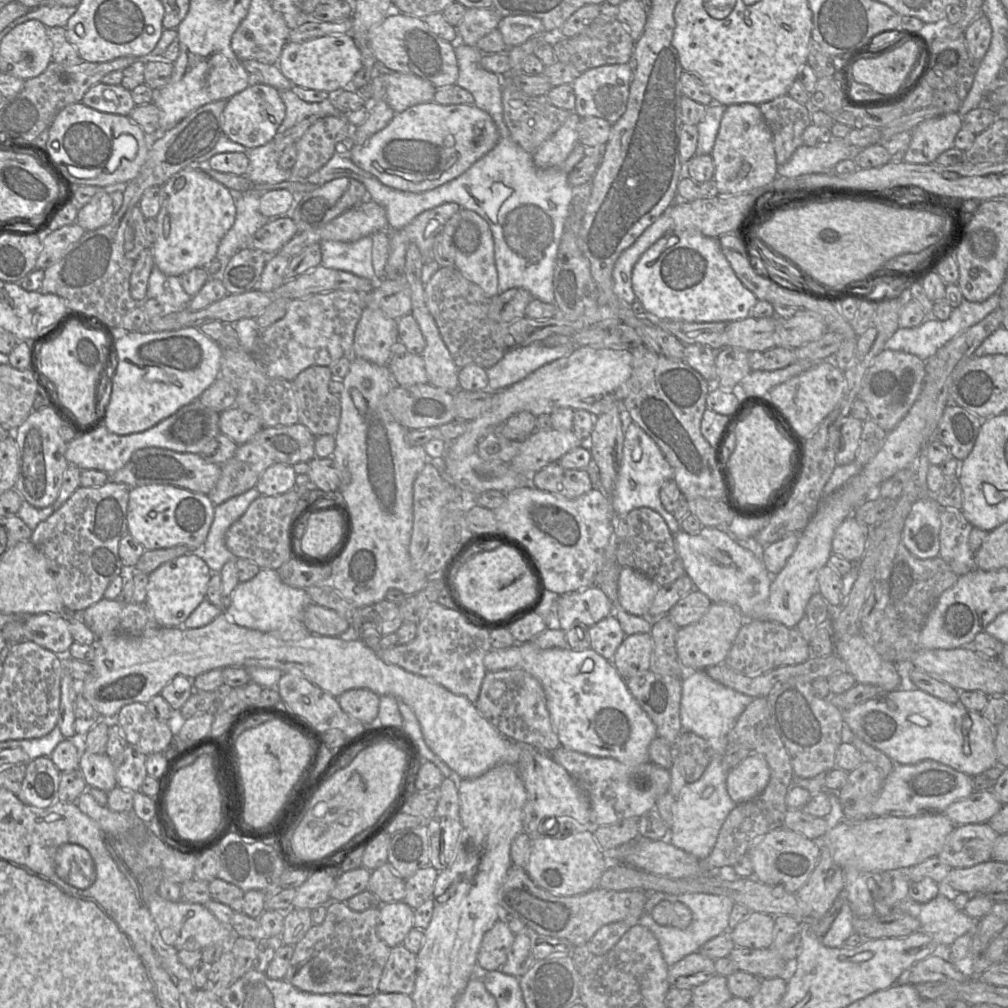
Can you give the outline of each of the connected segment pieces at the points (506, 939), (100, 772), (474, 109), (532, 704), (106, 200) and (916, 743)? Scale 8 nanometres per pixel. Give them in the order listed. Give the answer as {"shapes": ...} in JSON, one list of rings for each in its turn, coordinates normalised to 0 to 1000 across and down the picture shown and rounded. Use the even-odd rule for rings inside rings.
{"shapes":[[[[493,913],[479,929],[474,946],[474,962],[484,964],[494,962],[503,952],[511,927],[498,914]]],[[[81,745],[78,763],[87,781],[93,781],[108,787],[116,780],[112,754],[105,748]]],[[[428,100],[393,112],[382,127],[360,144],[346,143],[346,156],[385,186],[419,191],[459,173],[488,149],[494,139],[490,119],[470,103],[438,104]]],[[[517,664],[483,667],[470,697],[475,707],[498,729],[511,735],[528,739],[534,745],[546,747],[556,740],[537,678],[524,667]]],[[[111,188],[95,191],[83,204],[78,204],[75,221],[84,229],[95,228],[109,220],[113,213]]],[[[890,683],[850,698],[836,706],[837,718],[845,728],[880,749],[887,758],[904,759],[928,754],[963,771],[976,767],[990,755],[986,740],[987,721],[973,707],[952,698],[940,697],[913,684]]]]}

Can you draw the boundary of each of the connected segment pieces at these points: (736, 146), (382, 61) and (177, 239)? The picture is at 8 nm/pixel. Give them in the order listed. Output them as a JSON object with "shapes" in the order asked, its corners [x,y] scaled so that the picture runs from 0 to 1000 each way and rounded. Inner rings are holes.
{"shapes":[[[[745,102],[721,105],[705,151],[712,192],[728,193],[760,185],[771,173],[767,135],[753,104]]],[[[389,11],[367,29],[366,44],[379,68],[413,74],[428,81],[433,88],[452,83],[455,68],[450,44],[429,33],[421,19]]],[[[186,166],[159,186],[159,209],[155,214],[156,236],[150,242],[154,264],[164,273],[179,274],[191,266],[201,266],[211,257],[221,235],[234,216],[232,189],[210,178],[196,166]]]]}

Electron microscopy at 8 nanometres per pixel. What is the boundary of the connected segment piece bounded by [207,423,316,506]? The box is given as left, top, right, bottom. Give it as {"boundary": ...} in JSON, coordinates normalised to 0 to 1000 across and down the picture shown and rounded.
{"boundary":[[[299,420],[260,425],[247,438],[236,441],[227,456],[218,460],[218,473],[205,492],[213,502],[217,501],[253,483],[259,470],[271,460],[281,459],[291,462],[297,458],[307,458],[313,453],[313,436],[313,433]]]}

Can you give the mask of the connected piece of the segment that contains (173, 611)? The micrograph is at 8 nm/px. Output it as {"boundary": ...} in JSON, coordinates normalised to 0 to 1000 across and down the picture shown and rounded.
{"boundary":[[[189,548],[159,561],[148,569],[145,581],[145,602],[157,621],[178,622],[188,609],[204,594],[210,566],[198,552]]]}

